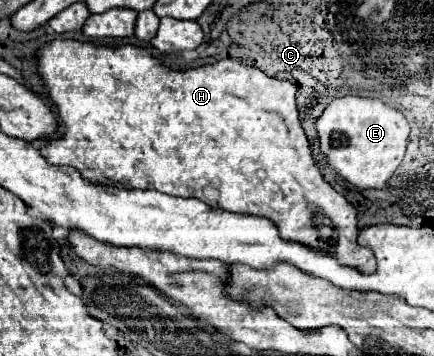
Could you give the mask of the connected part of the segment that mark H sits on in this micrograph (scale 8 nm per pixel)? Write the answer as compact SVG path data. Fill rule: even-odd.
M54 40L46 46L42 46L38 54L38 72L48 88L50 98L58 106L60 120L66 126L66 134L58 140L50 140L48 146L44 146L40 152L42 156L56 166L72 166L76 168L82 178L86 178L92 184L100 186L116 186L116 188L126 188L126 190L160 190L170 196L180 196L180 198L198 198L204 204L210 204L212 208L222 208L226 212L238 212L238 214L252 214L252 216L262 216L268 218L272 224L276 224L280 238L282 240L294 240L298 244L304 244L316 252L330 254L334 256L340 264L356 268L362 274L376 272L376 260L372 256L372 250L366 246L358 244L358 212L356 208L342 196L338 194L320 174L312 150L308 146L308 138L304 134L304 128L298 120L298 108L296 108L296 88L290 82L282 82L276 78L266 76L262 70L256 66L248 66L238 60L220 60L210 66L200 66L192 68L186 72L172 72L164 68L156 58L152 58L146 50L138 46L120 46L120 48L108 48L108 46L94 46L94 44L82 44L76 40ZM314 218L324 218L324 222L314 222Z

